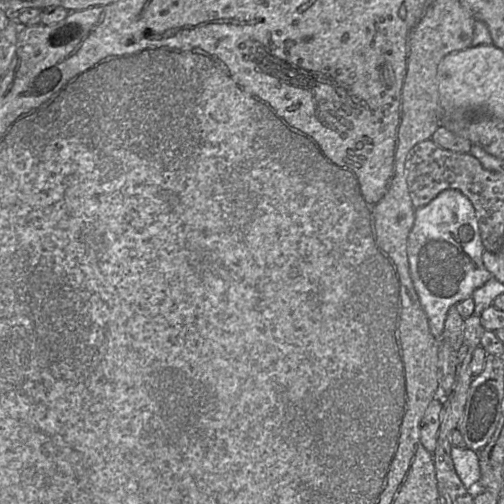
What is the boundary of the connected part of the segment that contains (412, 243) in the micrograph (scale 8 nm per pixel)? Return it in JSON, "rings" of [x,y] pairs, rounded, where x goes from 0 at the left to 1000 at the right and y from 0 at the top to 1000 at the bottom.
{"rings":[[[879,377],[847,407],[823,415],[808,482],[813,546],[867,675],[877,669],[893,609],[978,552],[958,524],[960,496],[940,409],[911,377]]]}

